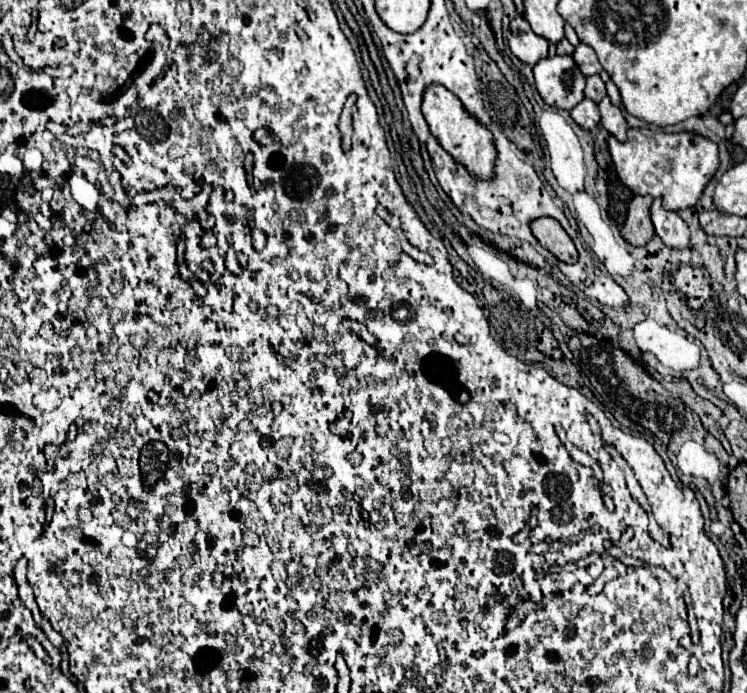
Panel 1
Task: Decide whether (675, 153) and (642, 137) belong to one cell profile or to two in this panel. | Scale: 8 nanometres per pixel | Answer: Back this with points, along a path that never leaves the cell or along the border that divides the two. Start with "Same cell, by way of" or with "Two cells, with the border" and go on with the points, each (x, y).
Same cell, by way of (653, 147)

